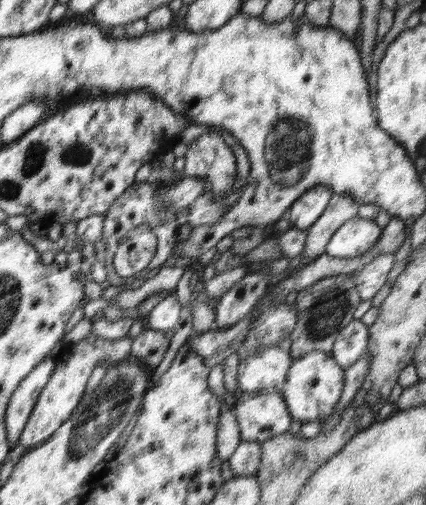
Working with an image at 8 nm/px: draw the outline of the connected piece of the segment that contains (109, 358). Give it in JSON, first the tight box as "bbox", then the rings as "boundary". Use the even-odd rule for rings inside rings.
{"bbox":[16,333,133,455],"boundary":[[[89,333],[84,340],[71,343],[71,345],[75,350],[71,350],[67,360],[61,360],[59,364],[54,366],[53,374],[44,386],[44,390],[40,394],[35,408],[32,410],[32,416],[29,418],[27,428],[16,442],[16,447],[21,450],[22,455],[43,445],[71,417],[75,407],[85,393],[87,380],[89,380],[95,366],[99,364],[116,365],[119,362],[129,362],[131,360],[133,339],[126,335],[110,340]]]}

